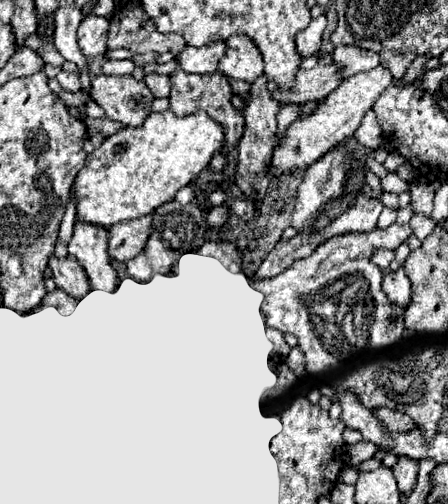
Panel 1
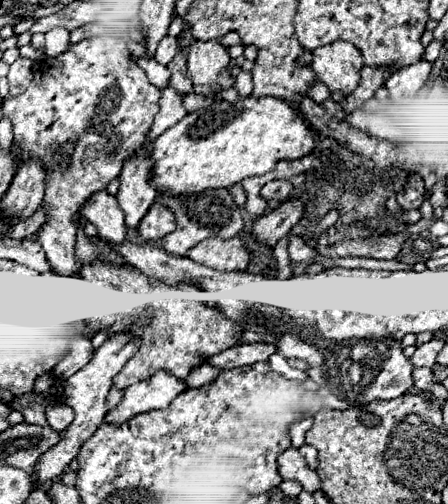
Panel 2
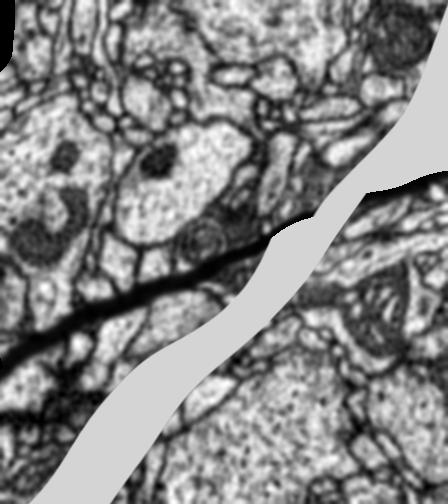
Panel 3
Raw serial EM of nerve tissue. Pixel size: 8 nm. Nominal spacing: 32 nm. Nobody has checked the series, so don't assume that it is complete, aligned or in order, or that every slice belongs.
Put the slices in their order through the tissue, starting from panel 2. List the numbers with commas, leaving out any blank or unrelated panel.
2, 3, 1

